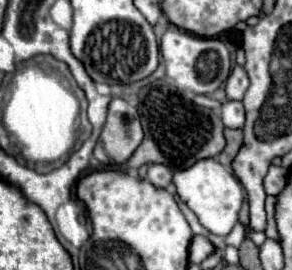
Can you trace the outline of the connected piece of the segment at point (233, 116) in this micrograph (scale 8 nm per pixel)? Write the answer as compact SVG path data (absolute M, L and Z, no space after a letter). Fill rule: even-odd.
M225 102L221 106L221 118L223 118L223 124L227 128L243 128L243 122L245 122L245 110L243 110L243 104L241 102Z

